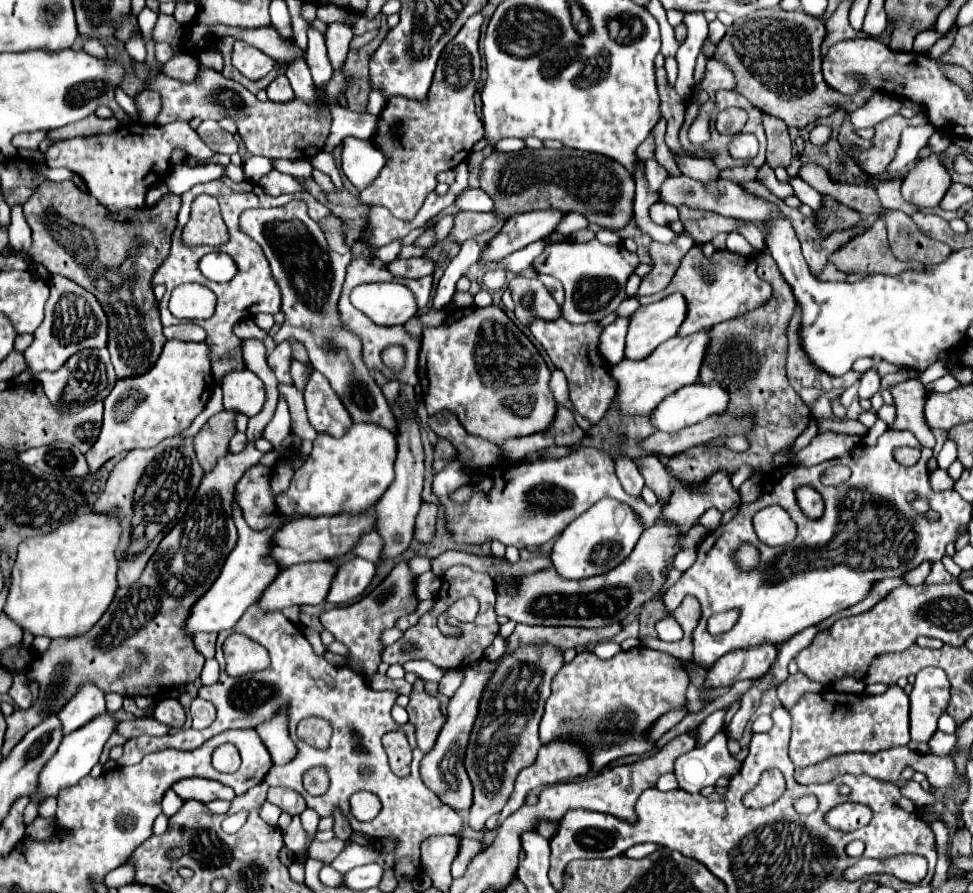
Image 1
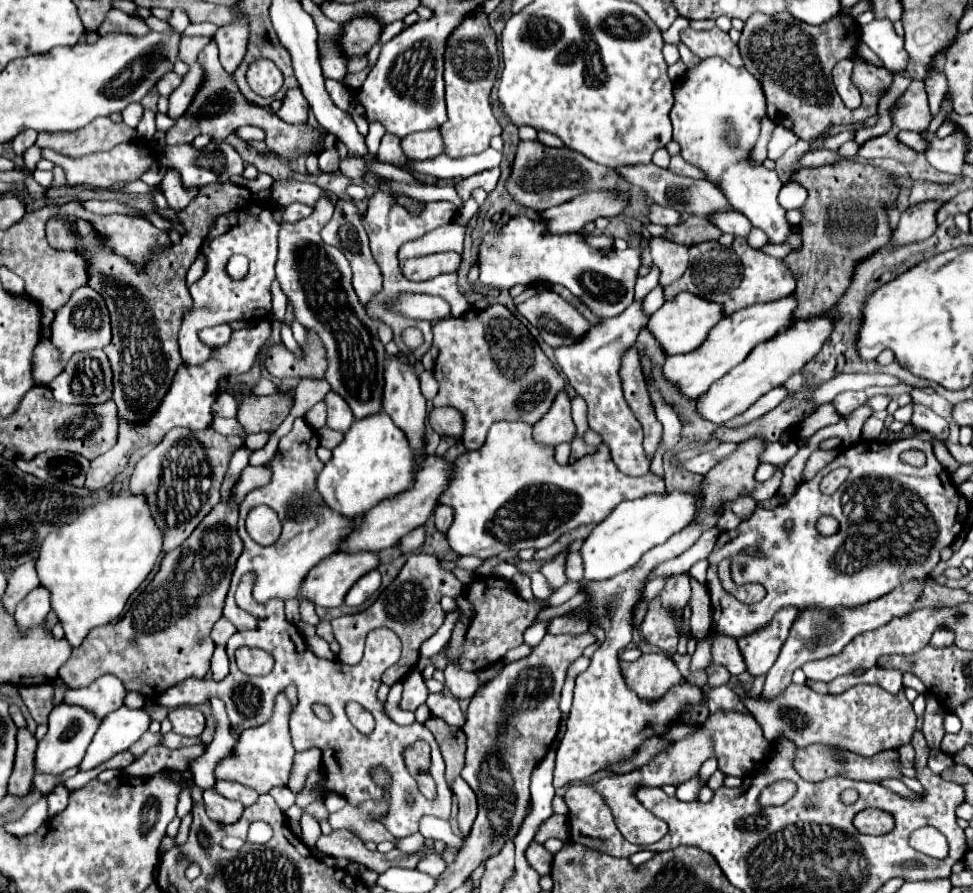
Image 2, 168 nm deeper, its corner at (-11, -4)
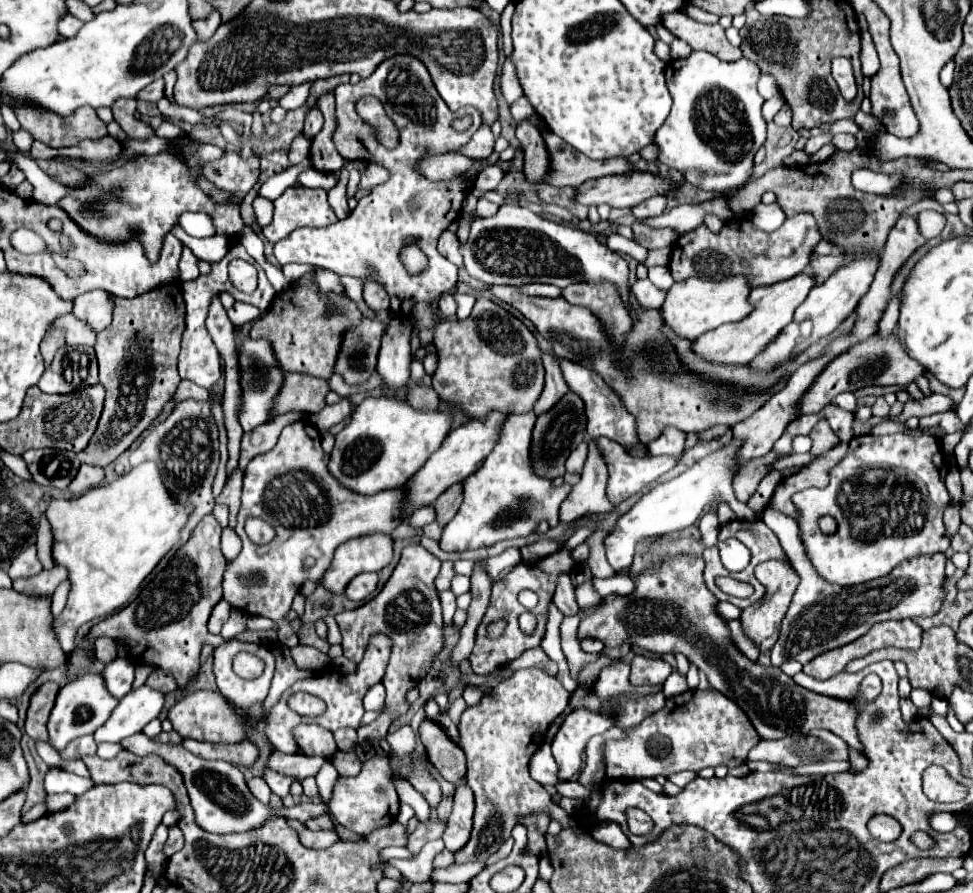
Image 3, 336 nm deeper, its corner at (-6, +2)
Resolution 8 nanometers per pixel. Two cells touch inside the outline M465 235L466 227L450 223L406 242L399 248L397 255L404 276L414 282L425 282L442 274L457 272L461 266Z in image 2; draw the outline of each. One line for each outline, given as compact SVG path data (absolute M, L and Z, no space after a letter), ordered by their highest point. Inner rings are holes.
M447 224L427 232L426 235L409 240L399 248L399 261L411 257L425 256L437 252L453 251L463 253L466 227L460 224Z
M453 251L437 252L399 261L408 280L425 282L446 273L454 273L461 266L462 255Z

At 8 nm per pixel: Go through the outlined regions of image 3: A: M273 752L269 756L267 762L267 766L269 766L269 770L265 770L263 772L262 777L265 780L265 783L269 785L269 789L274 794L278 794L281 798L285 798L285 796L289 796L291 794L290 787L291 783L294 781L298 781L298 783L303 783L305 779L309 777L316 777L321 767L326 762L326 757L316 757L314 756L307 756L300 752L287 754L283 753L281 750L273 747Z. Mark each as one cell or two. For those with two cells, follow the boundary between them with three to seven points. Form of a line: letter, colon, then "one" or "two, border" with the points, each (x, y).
A: two, border (269, 769), (279, 771), (294, 780)

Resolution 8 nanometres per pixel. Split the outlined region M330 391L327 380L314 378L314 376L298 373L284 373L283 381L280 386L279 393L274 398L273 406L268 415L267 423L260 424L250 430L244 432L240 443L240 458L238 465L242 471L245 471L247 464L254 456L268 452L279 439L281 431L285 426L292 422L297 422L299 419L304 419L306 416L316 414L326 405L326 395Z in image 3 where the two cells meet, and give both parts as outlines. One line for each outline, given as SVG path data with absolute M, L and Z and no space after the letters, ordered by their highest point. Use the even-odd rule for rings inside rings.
M284 373L279 393L274 398L267 422L288 411L310 416L320 412L326 405L326 395L330 391L327 380L298 373Z
M288 411L282 416L277 416L272 422L260 424L253 430L244 432L240 443L240 458L238 459L238 465L241 467L241 470L245 471L247 464L254 456L270 450L278 441L285 426L305 417L305 414Z

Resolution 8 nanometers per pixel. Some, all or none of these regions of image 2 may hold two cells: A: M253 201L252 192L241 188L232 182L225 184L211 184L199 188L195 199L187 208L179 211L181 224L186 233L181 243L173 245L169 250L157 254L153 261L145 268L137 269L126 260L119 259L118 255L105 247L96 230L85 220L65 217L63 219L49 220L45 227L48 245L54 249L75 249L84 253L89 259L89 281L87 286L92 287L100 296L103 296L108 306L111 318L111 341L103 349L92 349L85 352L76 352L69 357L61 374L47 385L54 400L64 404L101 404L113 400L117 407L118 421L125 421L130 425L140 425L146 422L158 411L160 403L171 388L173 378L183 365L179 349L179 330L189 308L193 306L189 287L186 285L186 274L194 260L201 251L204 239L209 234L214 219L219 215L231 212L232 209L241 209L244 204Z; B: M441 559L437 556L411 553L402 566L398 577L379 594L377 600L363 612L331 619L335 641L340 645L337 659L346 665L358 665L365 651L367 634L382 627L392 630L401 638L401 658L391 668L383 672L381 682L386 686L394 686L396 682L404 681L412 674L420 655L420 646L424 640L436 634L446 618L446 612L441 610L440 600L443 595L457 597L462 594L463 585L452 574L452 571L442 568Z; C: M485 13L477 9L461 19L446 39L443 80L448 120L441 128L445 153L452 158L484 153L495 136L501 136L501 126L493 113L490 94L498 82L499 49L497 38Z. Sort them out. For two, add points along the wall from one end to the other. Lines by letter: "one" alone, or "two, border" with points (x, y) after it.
A: two, border (103, 349), (102, 351), (107, 357), (112, 372), (112, 398)
B: one
C: one

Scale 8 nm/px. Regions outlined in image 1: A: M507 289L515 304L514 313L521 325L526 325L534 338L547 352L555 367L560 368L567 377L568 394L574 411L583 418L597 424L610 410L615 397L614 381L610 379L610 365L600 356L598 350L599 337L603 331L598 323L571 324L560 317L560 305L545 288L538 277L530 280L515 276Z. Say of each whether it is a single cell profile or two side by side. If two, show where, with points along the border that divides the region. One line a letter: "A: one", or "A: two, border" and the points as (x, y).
A: two, border (559, 317), (549, 320), (534, 317), (527, 325)

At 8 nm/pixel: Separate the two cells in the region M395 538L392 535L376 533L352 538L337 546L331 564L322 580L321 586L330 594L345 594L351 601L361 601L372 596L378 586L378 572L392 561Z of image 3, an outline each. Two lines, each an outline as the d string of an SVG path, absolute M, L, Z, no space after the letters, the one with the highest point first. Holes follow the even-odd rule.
M376 533L352 538L337 546L321 586L330 594L343 594L347 584L362 572L380 572L392 561L395 538Z
M362 572L355 576L347 587L344 594L348 600L361 601L368 596L372 596L378 586L378 574L375 572Z

